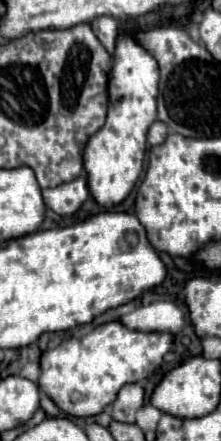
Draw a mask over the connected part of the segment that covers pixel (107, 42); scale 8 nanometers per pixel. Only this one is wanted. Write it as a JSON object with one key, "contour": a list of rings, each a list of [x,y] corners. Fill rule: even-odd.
{"contour":[[[100,16],[100,18],[94,18],[90,22],[94,34],[98,36],[98,40],[102,42],[102,46],[114,54],[114,46],[116,46],[116,36],[118,36],[118,20],[112,18],[112,16]]]}

